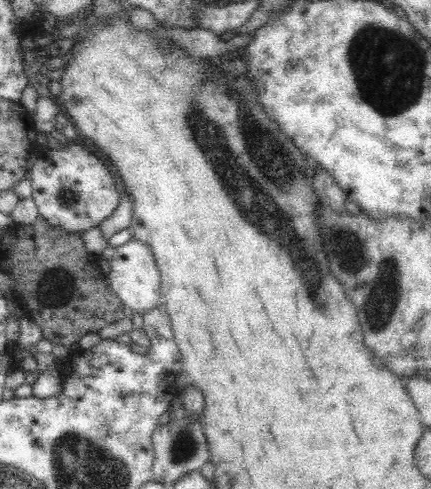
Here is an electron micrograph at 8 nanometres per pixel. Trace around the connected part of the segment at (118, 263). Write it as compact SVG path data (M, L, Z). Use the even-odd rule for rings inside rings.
M132 238L127 243L116 247L116 252L109 259L109 263L111 266L108 275L110 287L116 292L120 301L132 311L141 314L162 302L160 270L157 269L156 259L150 245Z

